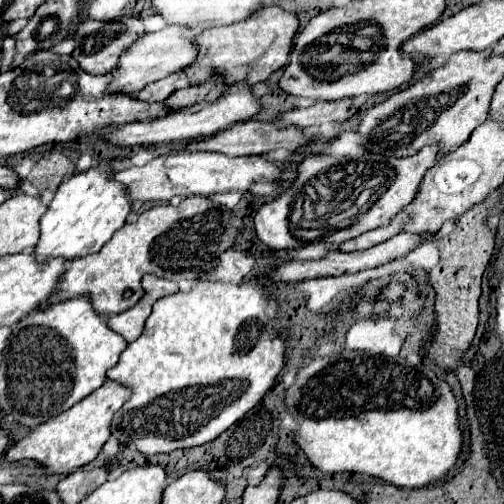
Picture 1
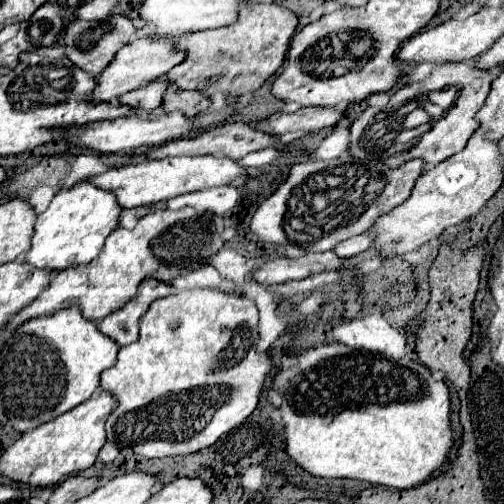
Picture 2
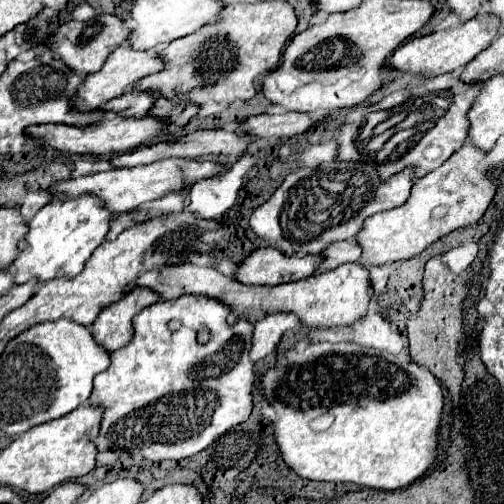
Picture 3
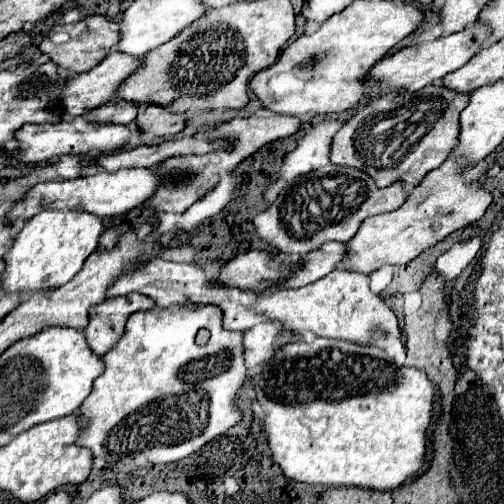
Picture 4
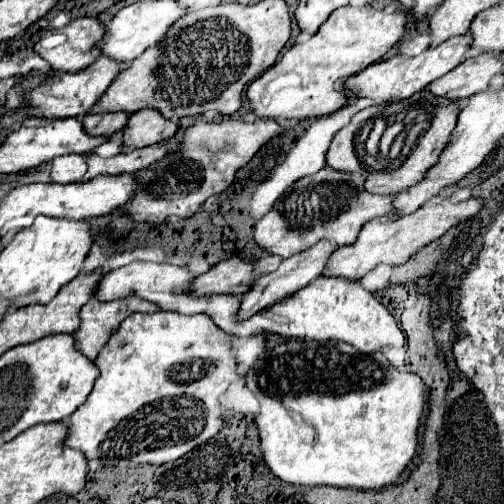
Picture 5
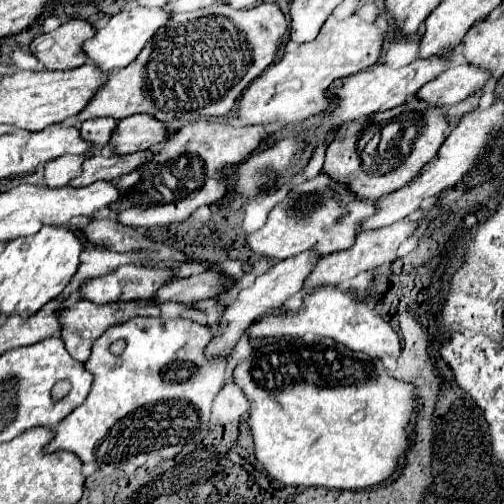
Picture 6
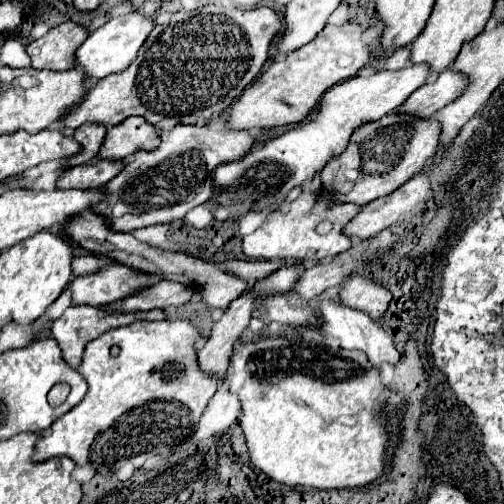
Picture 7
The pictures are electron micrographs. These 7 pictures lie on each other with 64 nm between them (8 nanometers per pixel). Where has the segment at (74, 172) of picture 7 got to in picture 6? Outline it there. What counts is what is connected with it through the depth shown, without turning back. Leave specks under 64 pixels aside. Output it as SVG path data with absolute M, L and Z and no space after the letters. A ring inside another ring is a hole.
M142 150L142 152L134 152L134 154L118 154L112 158L102 158L102 156L88 156L84 160L84 172L80 176L76 176L70 184L72 186L88 186L96 180L116 180L136 168L140 168L142 164L146 164L148 160L152 160L154 150Z

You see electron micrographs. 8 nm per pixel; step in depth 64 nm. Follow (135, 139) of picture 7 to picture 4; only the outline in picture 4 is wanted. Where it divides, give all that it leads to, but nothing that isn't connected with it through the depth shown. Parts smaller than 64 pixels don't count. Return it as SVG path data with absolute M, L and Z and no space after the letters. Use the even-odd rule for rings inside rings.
M150 104L140 110L136 124L142 132L152 132L154 136L174 136L178 134L186 124L186 114L168 112L168 108L160 108L158 104Z

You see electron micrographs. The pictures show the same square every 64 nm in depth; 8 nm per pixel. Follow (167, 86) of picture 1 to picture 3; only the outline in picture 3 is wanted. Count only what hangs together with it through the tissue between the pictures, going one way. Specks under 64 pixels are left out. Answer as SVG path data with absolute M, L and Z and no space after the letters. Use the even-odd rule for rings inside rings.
M130 90L120 98L114 98L108 104L104 104L102 110L116 112L120 116L146 116L154 102L156 102L156 92Z

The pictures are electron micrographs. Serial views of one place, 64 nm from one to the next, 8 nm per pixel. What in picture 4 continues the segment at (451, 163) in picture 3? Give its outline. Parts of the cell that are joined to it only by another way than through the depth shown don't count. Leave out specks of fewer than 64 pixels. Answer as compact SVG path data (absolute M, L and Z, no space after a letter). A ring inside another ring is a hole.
M450 156L442 166L428 172L418 186L414 186L400 208L364 220L356 236L348 242L350 256L342 268L370 274L382 264L406 264L454 230L480 220L492 202L492 194L474 182L466 182L466 170L470 166L472 164L464 166Z

